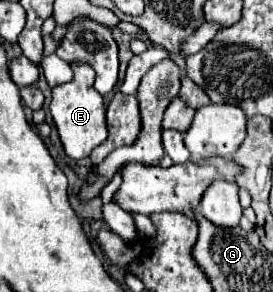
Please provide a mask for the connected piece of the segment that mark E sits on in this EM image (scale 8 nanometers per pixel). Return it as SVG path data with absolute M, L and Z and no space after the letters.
M76 62L72 64L72 70L74 78L70 82L52 88L50 112L66 154L74 160L82 160L88 158L90 152L106 140L106 106L102 96L94 90L94 70L88 64L76 64Z

